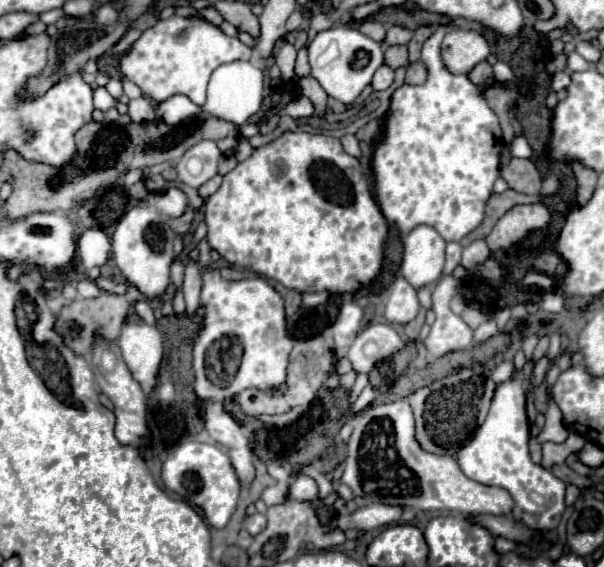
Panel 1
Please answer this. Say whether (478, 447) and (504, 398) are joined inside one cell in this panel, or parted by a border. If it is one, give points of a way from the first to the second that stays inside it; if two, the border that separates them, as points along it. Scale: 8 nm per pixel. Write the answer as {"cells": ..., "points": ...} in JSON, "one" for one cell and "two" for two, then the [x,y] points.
{"cells":"one","points":[[501,424]]}

